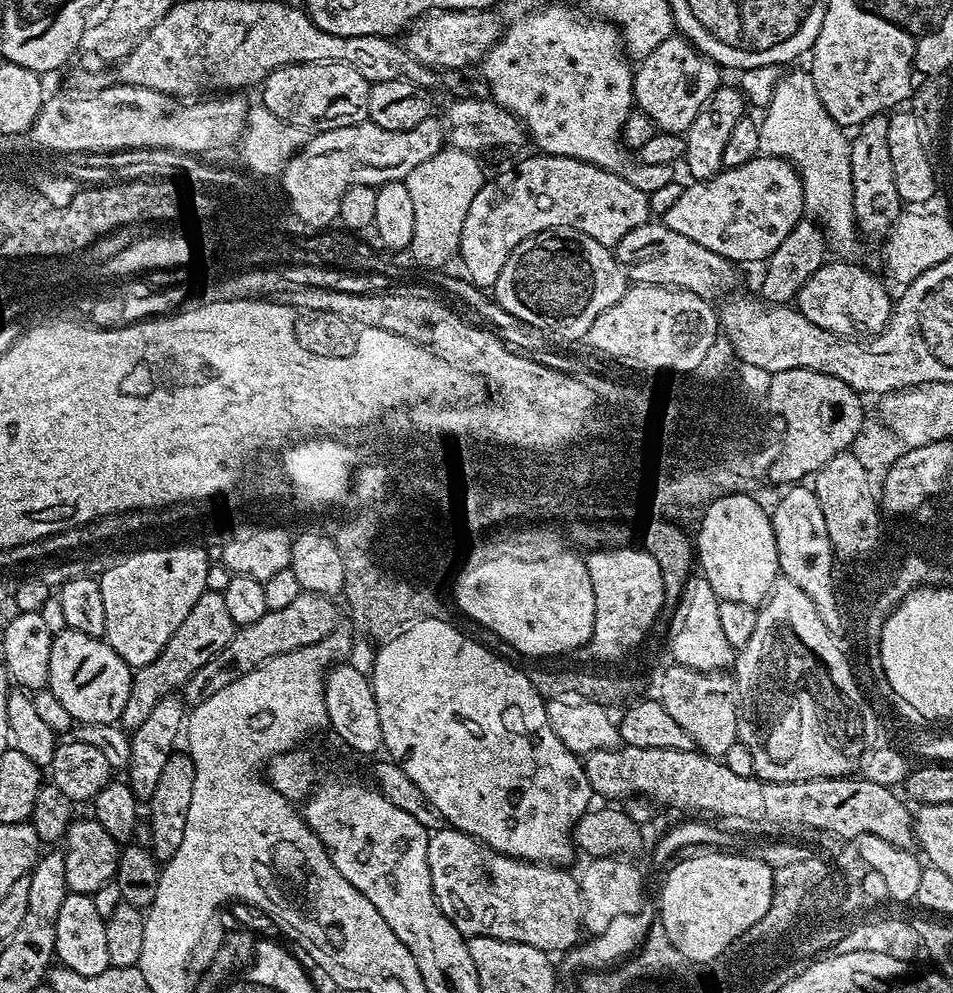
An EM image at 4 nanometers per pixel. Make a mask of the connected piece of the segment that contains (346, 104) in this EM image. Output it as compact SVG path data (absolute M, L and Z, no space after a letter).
M325 62L322 64L287 64L274 70L262 85L264 91L263 107L270 110L279 120L293 124L295 128L304 129L305 133L315 134L334 130L342 126L363 124L368 120L368 103L370 102L370 85L366 78L354 66Z

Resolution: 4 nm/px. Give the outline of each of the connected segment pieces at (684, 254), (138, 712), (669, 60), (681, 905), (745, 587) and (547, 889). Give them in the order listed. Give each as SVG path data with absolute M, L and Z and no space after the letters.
M649 222L630 230L626 238L614 245L614 255L620 267L628 274L629 281L638 284L661 284L667 288L681 288L705 298L713 298L720 292L723 284L732 284L736 280L733 261L714 254L714 250L706 250L706 246L698 246L698 242L690 242L690 238L670 230L662 222Z
M205 590L198 598L198 602L194 602L194 610L186 614L182 626L174 630L170 642L166 642L158 658L133 671L130 698L126 702L126 710L120 715L119 723L128 730L142 726L146 714L150 714L150 710L158 706L160 699L183 689L186 678L190 678L190 674L194 674L194 670L201 668L205 662L210 662L210 658L214 658L214 654L218 654L218 650L222 650L226 642L230 642L237 627L226 610L223 592Z
M673 34L666 38L649 56L639 61L632 78L632 98L635 107L644 112L659 131L684 134L722 84L720 75L722 75L720 65L714 63L709 56L704 56L701 52L696 51L695 46L689 44L683 36Z
M704 850L701 851L699 854L701 854L701 856L692 856L689 858L689 860L682 861L681 864L678 864L679 862L673 863L671 867L667 869L667 871L669 871L668 877L665 878L664 885L662 885L660 888L660 902L658 901L658 917L660 917L663 926L666 928L666 934L669 935L669 941L677 947L678 951L681 951L688 960L691 960L694 963L706 963L718 958L720 955L723 954L724 951L727 950L727 948L729 948L732 943L739 941L740 936L743 935L744 932L750 931L750 929L752 929L752 927L754 926L754 922L758 922L758 918L762 918L762 914L766 914L766 910L770 910L770 898L772 897L772 874L774 870L770 866L766 866L766 862L758 862L758 858L755 854L748 854L748 856L738 856L742 854L737 854L735 851L732 850Z
M748 492L730 493L703 509L700 533L694 536L698 568L721 600L757 606L764 603L780 572L778 547L769 509L764 509Z
M451 826L437 827L429 835L428 865L434 898L442 914L446 914L450 922L454 922L456 929L465 938L489 936L534 946L549 954L563 954L582 940L584 900L580 896L580 882L575 875L564 872L568 870L563 867L503 856L483 844L481 840L475 840L473 836L468 836Z

